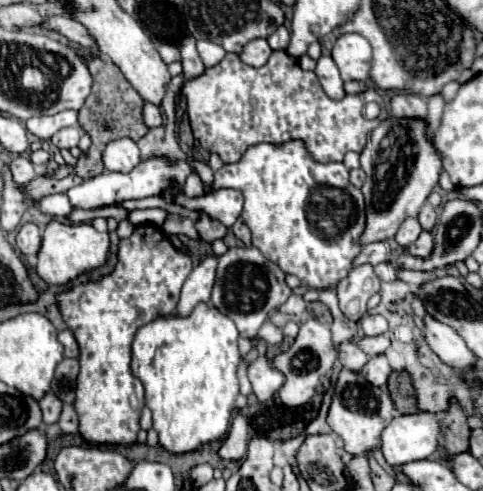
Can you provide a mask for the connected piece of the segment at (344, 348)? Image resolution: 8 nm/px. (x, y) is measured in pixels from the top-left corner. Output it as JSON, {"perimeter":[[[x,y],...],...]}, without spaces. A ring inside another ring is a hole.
{"perimeter":[[[344,341],[344,343],[340,343],[336,349],[338,349],[338,359],[340,359],[340,363],[342,363],[346,369],[350,369],[350,371],[360,371],[360,369],[364,367],[366,359],[368,359],[368,355],[366,355],[356,343],[352,343],[352,341]]]}

